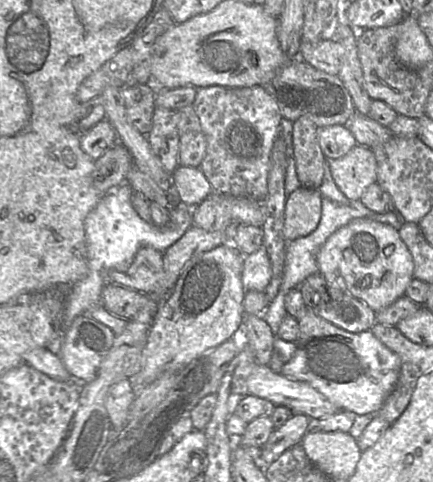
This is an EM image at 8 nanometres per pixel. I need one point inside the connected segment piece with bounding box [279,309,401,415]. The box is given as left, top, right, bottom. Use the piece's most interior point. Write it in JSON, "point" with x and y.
{"point":[356,372]}

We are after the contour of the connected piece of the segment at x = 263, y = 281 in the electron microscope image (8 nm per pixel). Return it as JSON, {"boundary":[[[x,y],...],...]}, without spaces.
{"boundary":[[[262,245],[256,252],[250,255],[241,255],[244,257],[241,272],[244,292],[250,290],[264,292],[272,276],[271,264],[266,248]]]}

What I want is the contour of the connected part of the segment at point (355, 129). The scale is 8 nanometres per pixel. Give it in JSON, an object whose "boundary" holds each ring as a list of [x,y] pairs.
{"boundary":[[[358,111],[348,119],[344,126],[353,134],[357,144],[368,148],[380,145],[393,136],[388,127]]]}

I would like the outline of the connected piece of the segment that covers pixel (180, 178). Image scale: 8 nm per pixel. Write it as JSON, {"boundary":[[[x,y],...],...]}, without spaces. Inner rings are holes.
{"boundary":[[[178,166],[171,175],[179,200],[186,206],[197,206],[213,193],[212,186],[200,168]]]}

